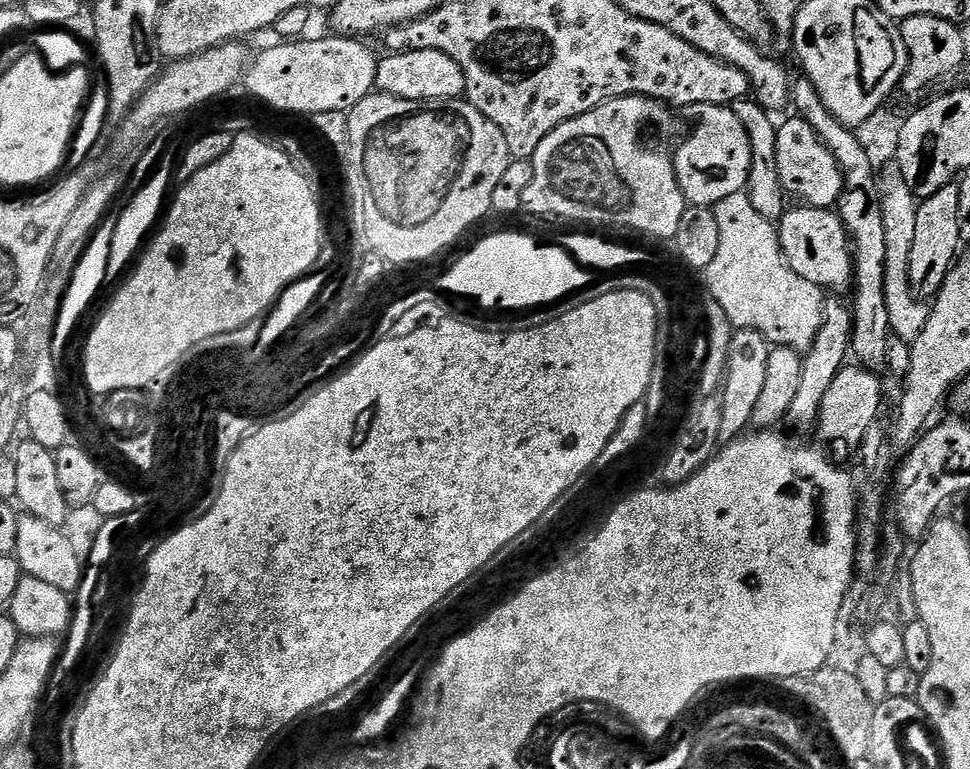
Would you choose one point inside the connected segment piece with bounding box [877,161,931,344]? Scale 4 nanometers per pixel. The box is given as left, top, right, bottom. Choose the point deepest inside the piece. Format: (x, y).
(908, 315)

